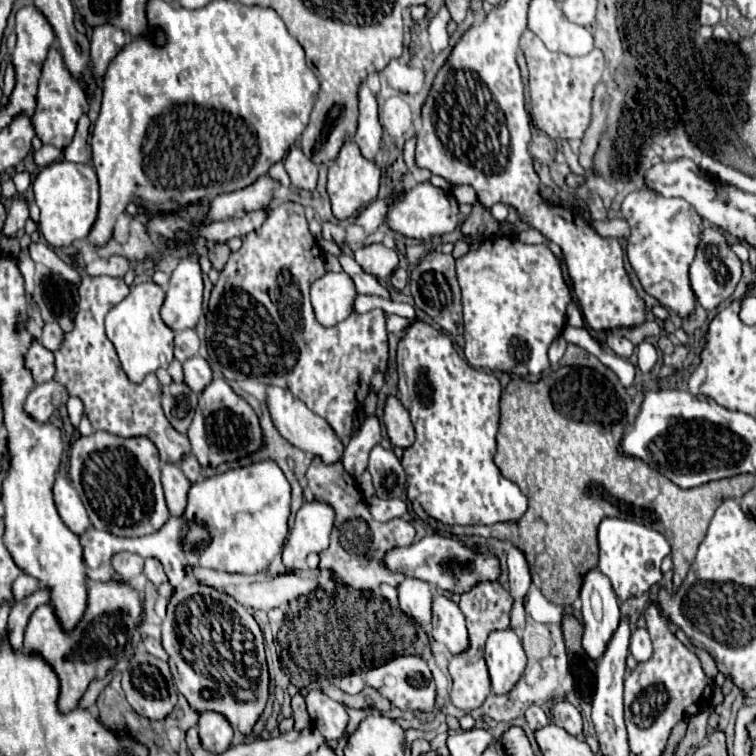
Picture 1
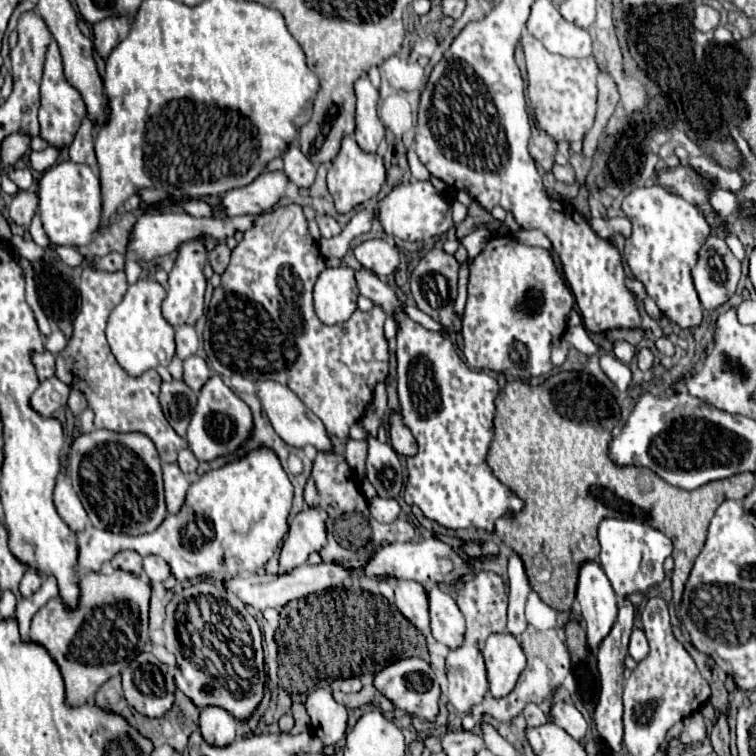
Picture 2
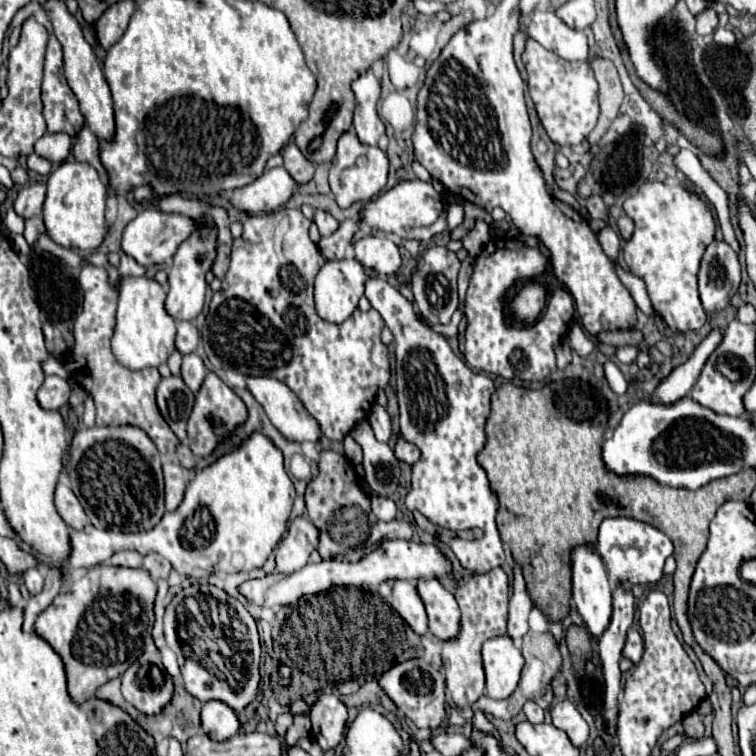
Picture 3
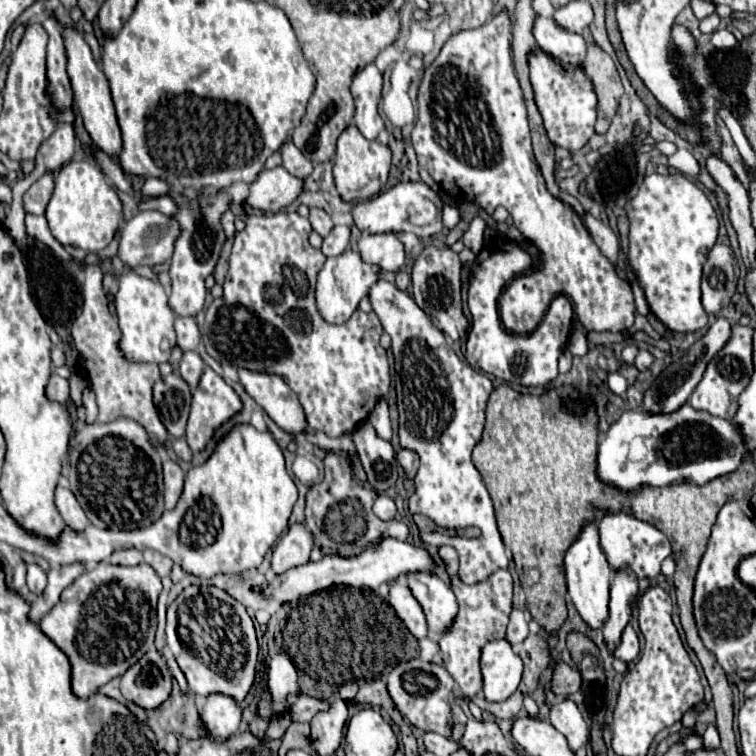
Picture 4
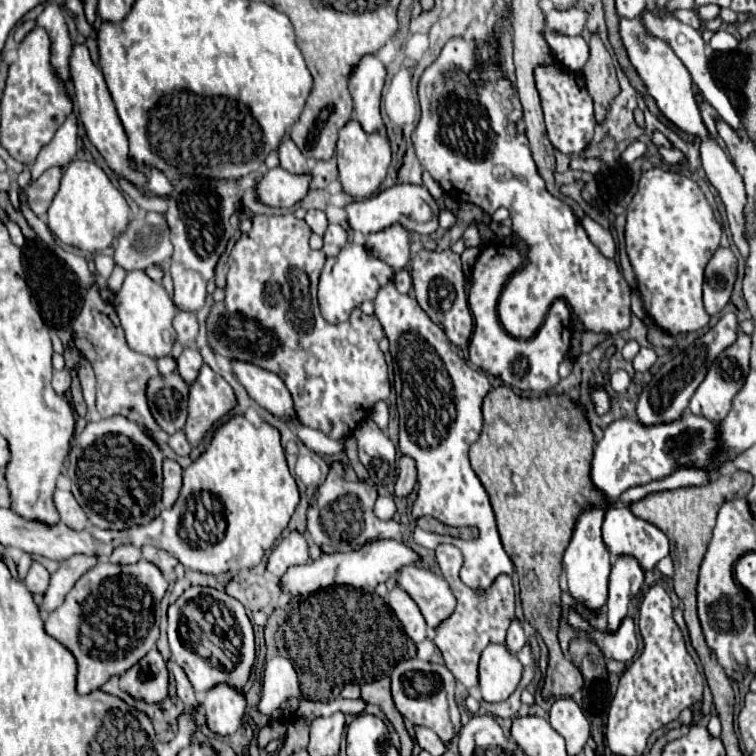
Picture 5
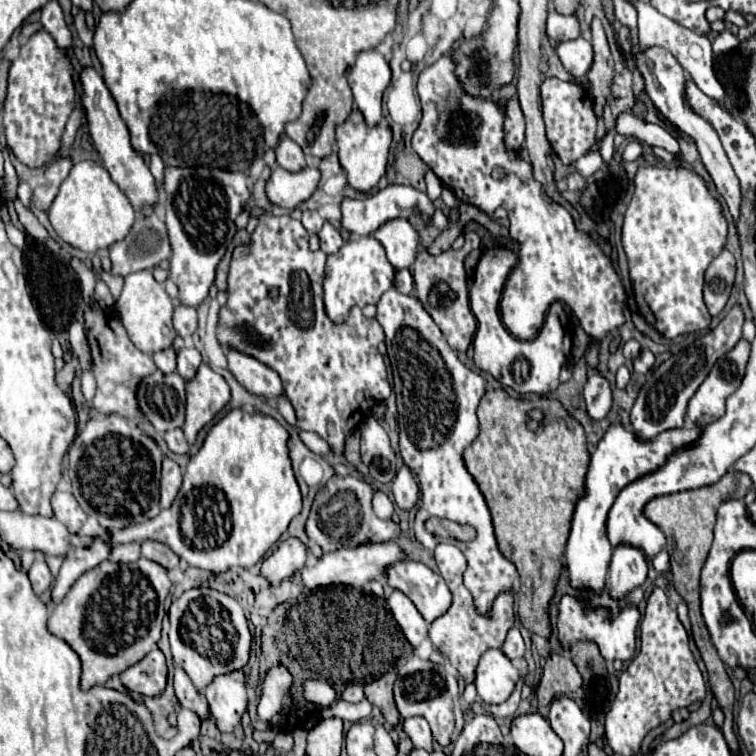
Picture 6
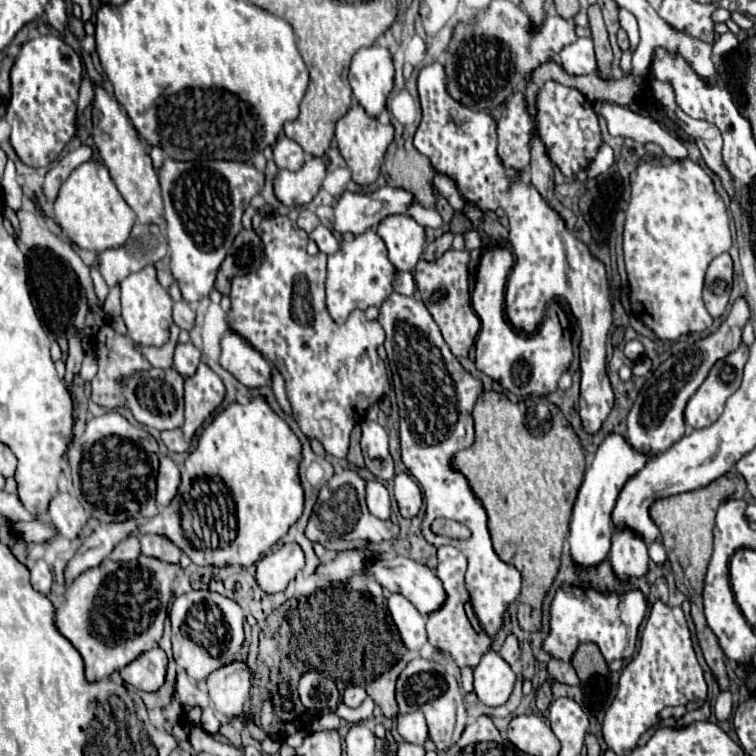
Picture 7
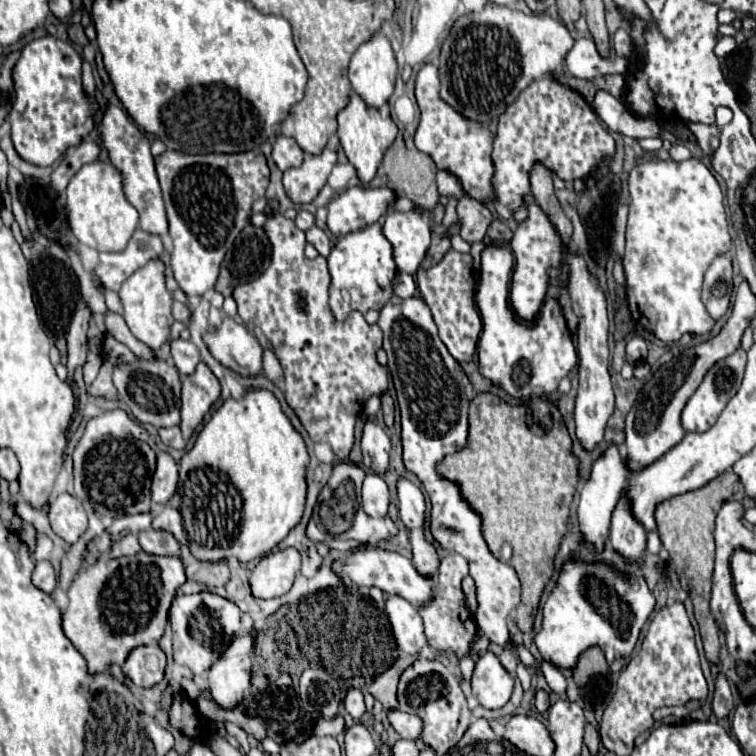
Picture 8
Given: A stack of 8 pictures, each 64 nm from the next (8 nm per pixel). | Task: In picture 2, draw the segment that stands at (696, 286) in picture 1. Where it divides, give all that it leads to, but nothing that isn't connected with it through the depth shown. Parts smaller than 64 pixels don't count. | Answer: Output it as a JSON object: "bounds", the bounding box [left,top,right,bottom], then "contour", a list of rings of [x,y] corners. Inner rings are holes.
{"bounds":[692,234,740,310],"contour":[[[710,234],[702,244],[698,262],[692,268],[692,280],[700,296],[702,308],[714,310],[722,306],[740,280],[740,260],[730,252],[724,238]]]}

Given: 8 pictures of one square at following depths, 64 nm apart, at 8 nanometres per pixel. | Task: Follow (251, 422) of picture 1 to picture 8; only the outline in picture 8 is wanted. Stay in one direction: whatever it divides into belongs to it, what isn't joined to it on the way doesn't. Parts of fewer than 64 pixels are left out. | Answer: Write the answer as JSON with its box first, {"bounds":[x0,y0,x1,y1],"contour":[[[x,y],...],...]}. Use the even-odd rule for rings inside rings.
{"bounds":[182,362,220,440],"contour":[[[200,362],[196,372],[182,380],[182,436],[188,440],[196,426],[204,420],[206,412],[220,398],[220,382],[212,370]]]}

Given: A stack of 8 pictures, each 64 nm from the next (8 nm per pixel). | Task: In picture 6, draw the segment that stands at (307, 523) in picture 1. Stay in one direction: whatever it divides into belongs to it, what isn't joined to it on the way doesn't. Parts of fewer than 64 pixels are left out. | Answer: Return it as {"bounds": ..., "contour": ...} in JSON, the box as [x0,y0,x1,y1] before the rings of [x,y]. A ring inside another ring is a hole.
{"bounds":[262,538,306,584],"contour":[[[288,538],[278,544],[278,548],[264,560],[262,576],[278,584],[290,578],[306,562],[306,546],[298,538]]]}

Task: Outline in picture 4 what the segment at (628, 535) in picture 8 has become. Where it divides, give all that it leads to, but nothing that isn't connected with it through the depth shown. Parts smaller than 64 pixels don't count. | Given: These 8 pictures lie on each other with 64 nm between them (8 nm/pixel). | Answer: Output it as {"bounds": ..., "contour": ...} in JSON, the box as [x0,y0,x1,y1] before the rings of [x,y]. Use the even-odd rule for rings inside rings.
{"bounds":[604,570,638,656],"contour":[[[630,570],[614,572],[614,580],[610,586],[610,616],[604,624],[604,642],[610,656],[616,644],[620,644],[620,636],[632,618],[636,594],[638,594],[638,578]]]}

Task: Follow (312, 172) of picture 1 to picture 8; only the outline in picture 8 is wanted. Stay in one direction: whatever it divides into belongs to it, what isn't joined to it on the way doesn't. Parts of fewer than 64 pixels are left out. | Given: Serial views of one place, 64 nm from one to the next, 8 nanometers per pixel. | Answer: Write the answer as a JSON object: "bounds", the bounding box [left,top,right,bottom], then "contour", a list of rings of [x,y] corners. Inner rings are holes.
{"bounds":[272,136,304,170],"contour":[[[288,136],[276,138],[274,148],[272,148],[272,160],[276,162],[280,170],[298,168],[302,164],[302,158],[304,158],[304,152],[294,138],[288,138]]]}

